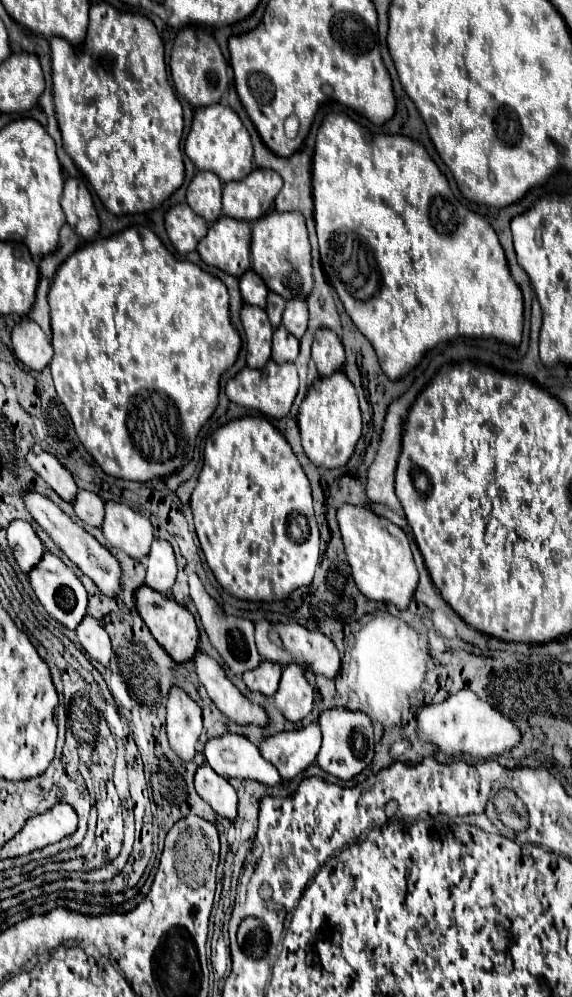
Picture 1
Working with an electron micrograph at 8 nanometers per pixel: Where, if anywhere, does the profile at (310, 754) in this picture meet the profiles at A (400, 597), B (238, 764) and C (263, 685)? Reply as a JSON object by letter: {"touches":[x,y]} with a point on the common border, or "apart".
{"A":"apart","B":{"touches":[270,763]},"C":"apart"}

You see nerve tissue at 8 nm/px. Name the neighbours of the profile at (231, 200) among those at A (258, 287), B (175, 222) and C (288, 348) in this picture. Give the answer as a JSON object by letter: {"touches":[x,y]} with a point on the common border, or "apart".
{"A":"apart","B":"apart","C":"apart"}

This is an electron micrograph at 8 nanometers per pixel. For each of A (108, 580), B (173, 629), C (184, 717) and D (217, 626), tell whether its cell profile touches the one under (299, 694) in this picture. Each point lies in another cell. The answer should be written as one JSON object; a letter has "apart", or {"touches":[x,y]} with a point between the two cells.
{"A":"apart","B":"apart","C":"apart","D":"apart"}

